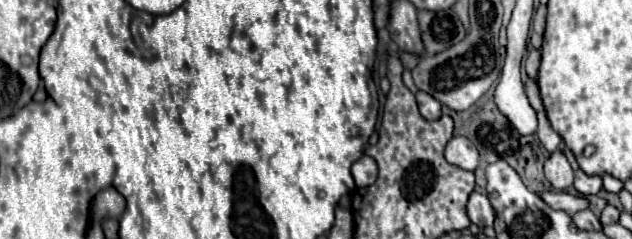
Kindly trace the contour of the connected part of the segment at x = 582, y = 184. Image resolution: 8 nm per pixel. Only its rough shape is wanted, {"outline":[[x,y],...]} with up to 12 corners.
{"outline":[[576,171],[574,187],[582,197],[598,195],[600,177]]}

